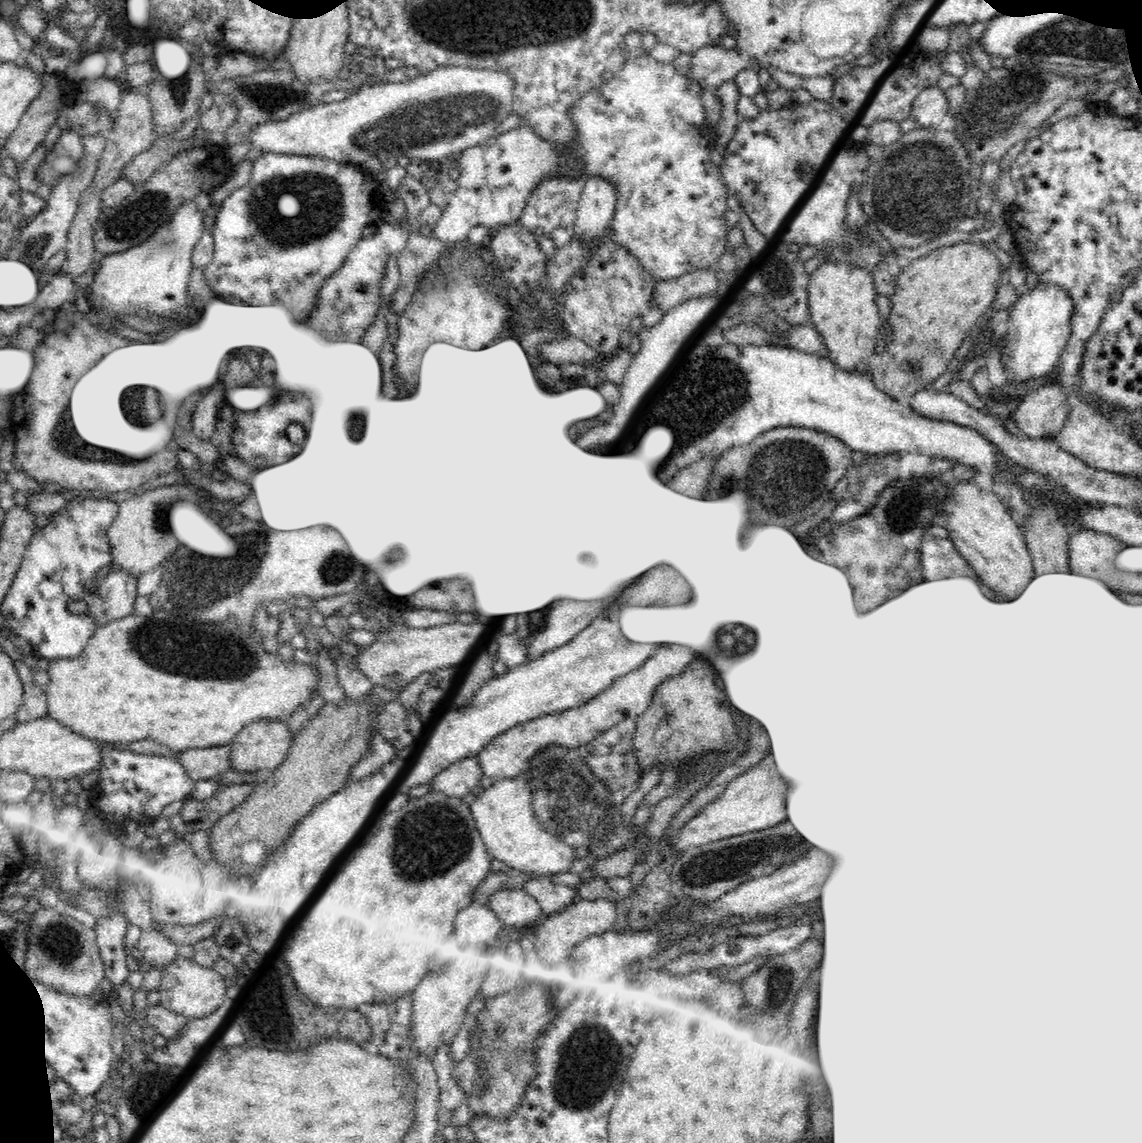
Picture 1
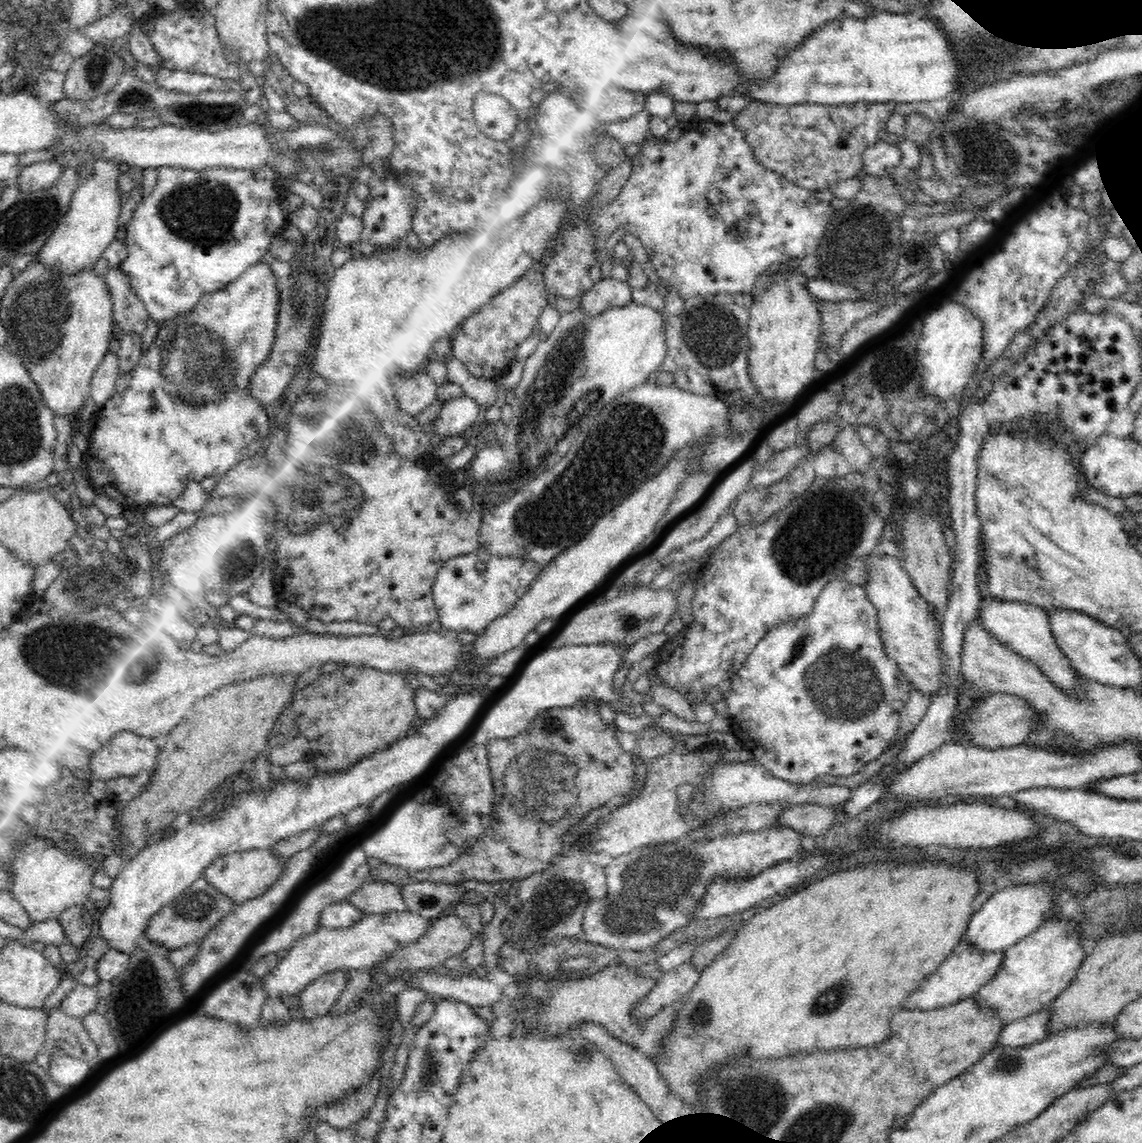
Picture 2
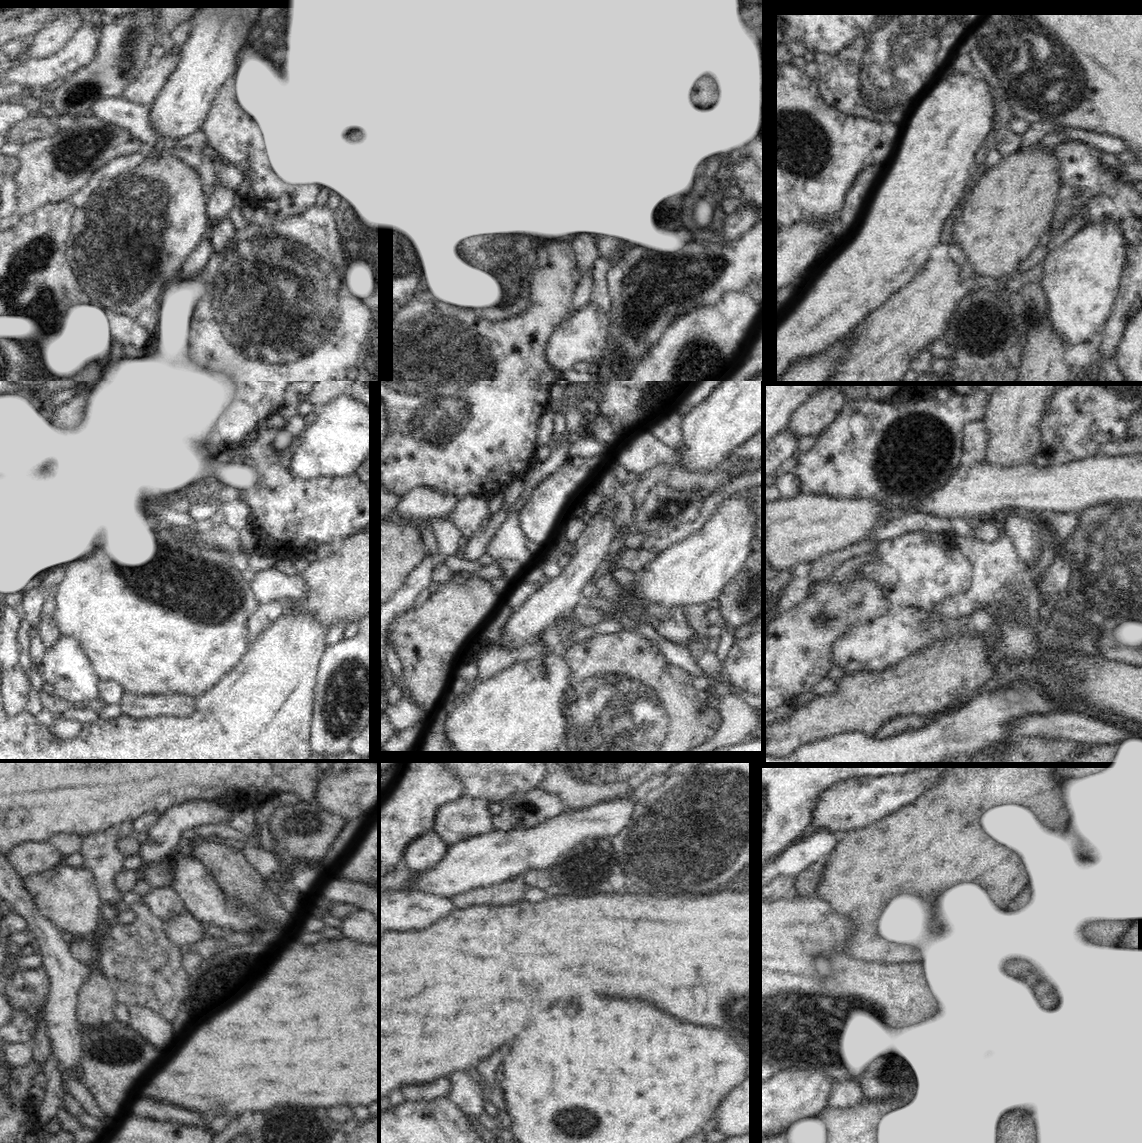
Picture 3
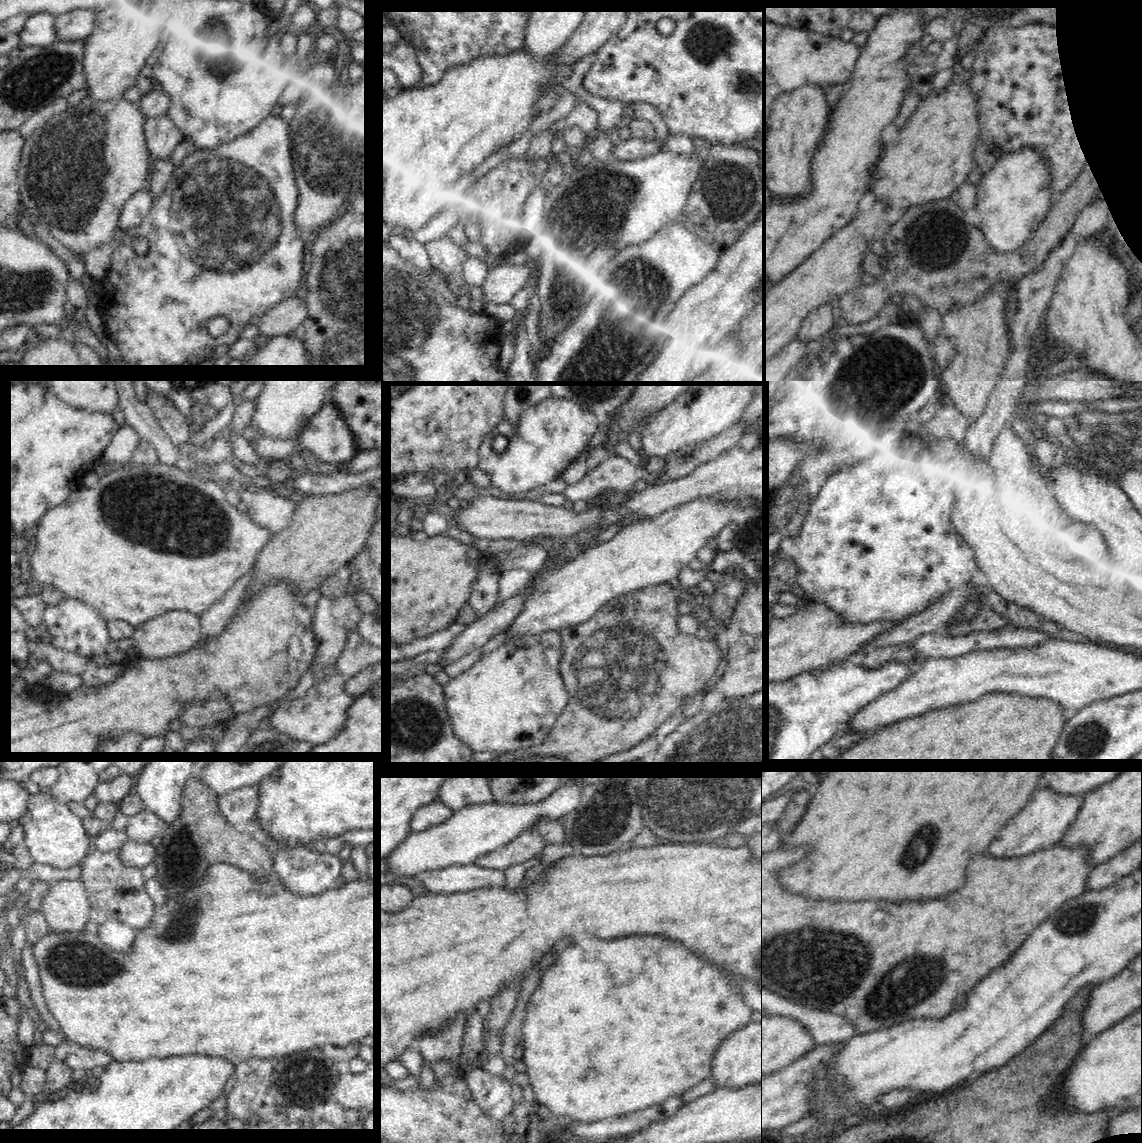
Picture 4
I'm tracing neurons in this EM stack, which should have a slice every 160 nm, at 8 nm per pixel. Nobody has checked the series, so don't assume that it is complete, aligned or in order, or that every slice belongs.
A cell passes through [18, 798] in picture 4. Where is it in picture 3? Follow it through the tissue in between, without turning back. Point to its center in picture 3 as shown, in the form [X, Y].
[30, 858]

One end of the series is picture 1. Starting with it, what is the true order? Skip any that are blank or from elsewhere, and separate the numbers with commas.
1, 2, 4, 3

